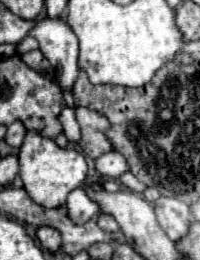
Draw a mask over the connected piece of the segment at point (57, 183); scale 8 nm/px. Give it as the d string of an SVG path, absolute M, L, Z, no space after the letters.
M28 131L18 157L20 157L20 177L24 181L24 187L26 191L30 191L30 197L42 207L62 207L66 203L68 193L74 187L86 183L88 167L84 155L76 149L58 147L54 139L48 139L38 131Z

